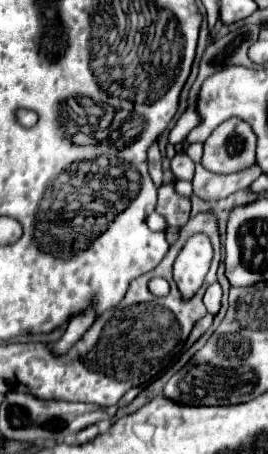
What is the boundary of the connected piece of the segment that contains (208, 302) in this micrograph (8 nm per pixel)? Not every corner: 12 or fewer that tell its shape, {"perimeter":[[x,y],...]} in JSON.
{"perimeter":[[219,284],[207,288],[203,302],[211,316],[221,308]]}

